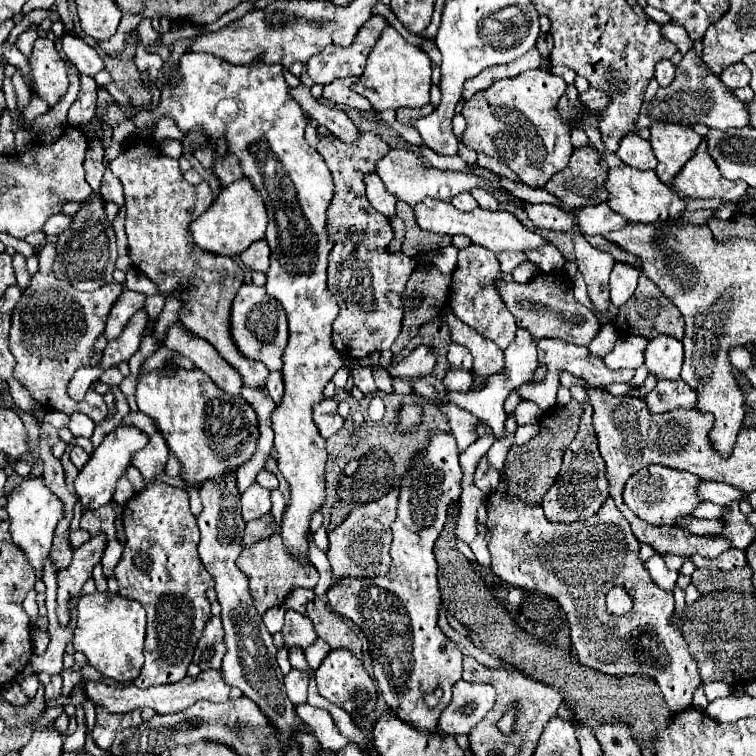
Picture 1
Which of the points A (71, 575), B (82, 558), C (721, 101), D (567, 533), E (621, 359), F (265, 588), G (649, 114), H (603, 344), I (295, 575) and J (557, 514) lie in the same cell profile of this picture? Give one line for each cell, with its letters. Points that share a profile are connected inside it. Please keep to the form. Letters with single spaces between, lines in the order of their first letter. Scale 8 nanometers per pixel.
A B
C G
D
E
F I
H
J

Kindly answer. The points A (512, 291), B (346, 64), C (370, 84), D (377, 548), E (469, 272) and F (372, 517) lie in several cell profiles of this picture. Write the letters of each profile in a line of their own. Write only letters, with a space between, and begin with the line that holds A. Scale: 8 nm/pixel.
A
B
C
D F
E

